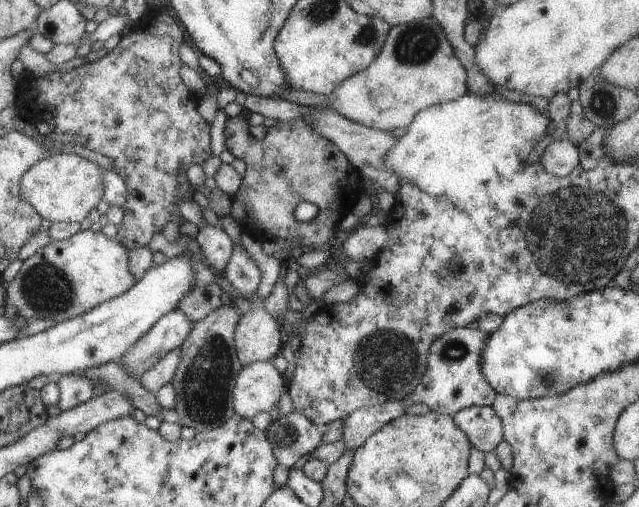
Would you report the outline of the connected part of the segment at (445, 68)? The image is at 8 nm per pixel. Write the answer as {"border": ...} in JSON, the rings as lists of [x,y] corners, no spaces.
{"border":[[[431,16],[390,27],[379,54],[373,57],[371,64],[365,70],[355,72],[353,76],[345,78],[333,92],[313,94],[313,92],[287,88],[279,95],[279,99],[310,107],[329,106],[350,121],[372,129],[391,131],[395,128],[407,128],[413,116],[424,108],[463,96],[468,92],[466,78],[465,68],[453,54],[453,48],[449,40],[445,38],[443,28]]]}

